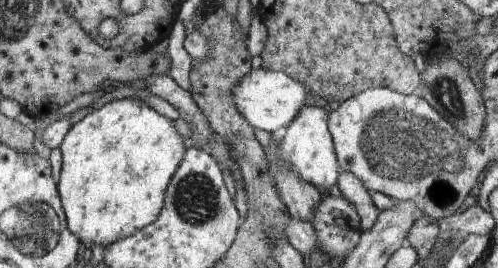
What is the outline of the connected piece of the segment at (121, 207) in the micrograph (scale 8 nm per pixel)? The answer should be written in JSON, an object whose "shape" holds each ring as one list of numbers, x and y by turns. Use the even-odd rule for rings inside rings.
{"shape":[[134,98,109,102,74,123,60,146,62,165,58,189,70,231,85,248,107,248,149,227,161,216,168,188,188,151,183,139,173,120]]}

